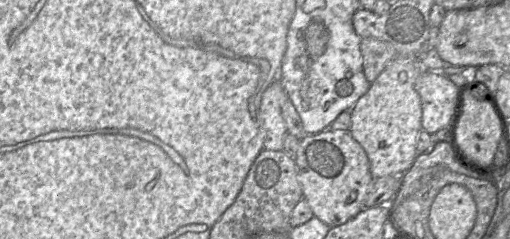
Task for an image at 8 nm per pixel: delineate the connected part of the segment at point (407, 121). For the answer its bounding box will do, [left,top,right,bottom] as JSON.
[349,56,478,177]

